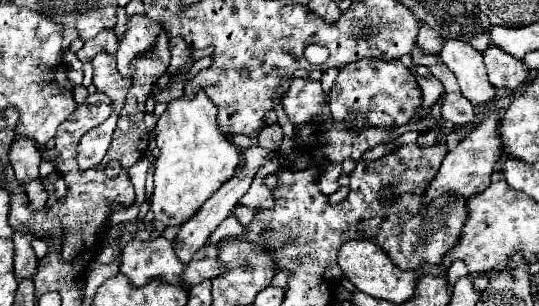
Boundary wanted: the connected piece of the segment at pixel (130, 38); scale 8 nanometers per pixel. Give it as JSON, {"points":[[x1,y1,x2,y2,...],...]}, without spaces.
{"points":[[131,16,127,18,127,28,123,36,119,38,119,48,115,52,117,70,123,76,131,76,131,60,133,56,143,54,147,48,155,44,155,38,159,36,163,28,149,20,147,16]]}

